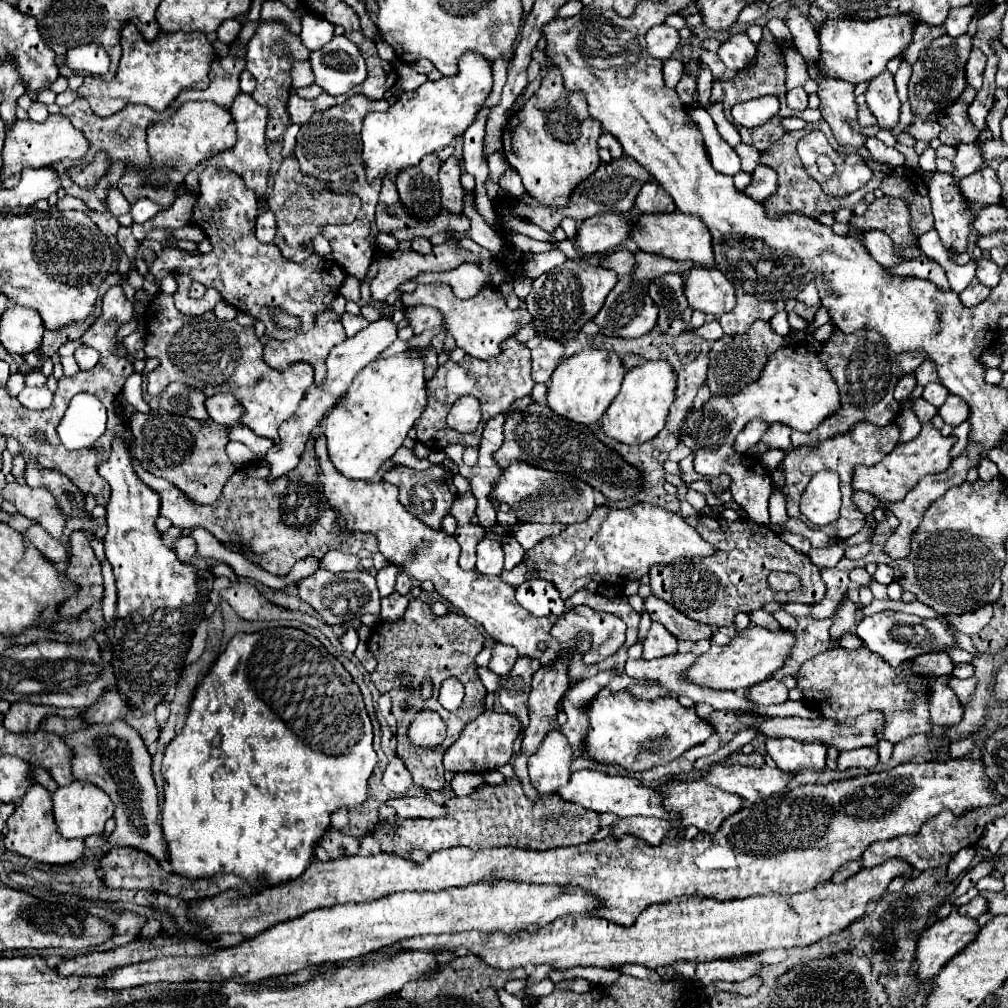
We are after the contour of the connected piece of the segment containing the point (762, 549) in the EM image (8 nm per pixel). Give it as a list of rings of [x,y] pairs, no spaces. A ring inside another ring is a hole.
[[[692,516],[686,518],[686,522],[690,522],[692,528],[696,528],[700,536],[716,548],[716,554],[710,558],[678,560],[668,566],[652,566],[650,588],[654,596],[666,600],[670,606],[676,606],[676,610],[680,610],[688,618],[716,628],[732,626],[736,614],[750,614],[754,610],[760,610],[768,602],[816,604],[824,598],[826,590],[820,578],[820,570],[810,562],[806,554],[796,552],[792,546],[788,546],[772,528],[756,524],[748,518],[726,522],[720,516]],[[770,570],[798,574],[802,588],[796,592],[770,590],[766,582]]]

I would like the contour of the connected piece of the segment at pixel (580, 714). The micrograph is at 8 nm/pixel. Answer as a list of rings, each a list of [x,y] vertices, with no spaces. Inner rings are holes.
[[[600,672],[592,678],[576,682],[568,686],[562,696],[562,708],[568,716],[568,722],[562,726],[562,734],[568,738],[570,746],[576,752],[584,752],[584,734],[588,734],[588,706],[592,706],[592,698],[600,694],[600,690],[624,690],[628,684],[640,684],[638,680],[618,674],[618,672]]]

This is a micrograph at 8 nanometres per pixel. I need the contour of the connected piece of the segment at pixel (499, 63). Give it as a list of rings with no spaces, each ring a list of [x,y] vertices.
[[[504,58],[493,62],[492,74],[494,84],[492,90],[503,90],[507,80],[507,66],[508,62]]]

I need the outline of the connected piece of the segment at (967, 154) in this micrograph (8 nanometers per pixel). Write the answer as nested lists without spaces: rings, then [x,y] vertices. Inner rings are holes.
[[[968,142],[968,144],[960,144],[958,146],[958,154],[952,162],[956,166],[954,178],[956,182],[960,182],[960,178],[972,174],[974,170],[978,170],[984,164],[982,158],[982,150],[980,150],[980,142]]]

